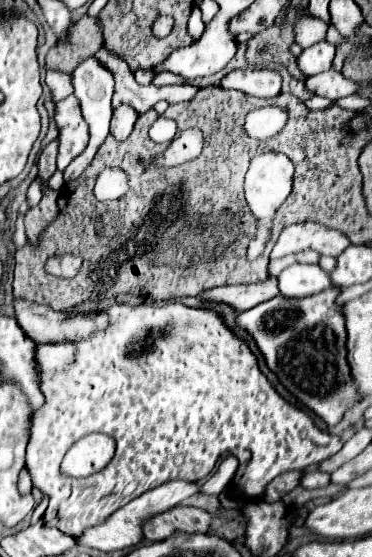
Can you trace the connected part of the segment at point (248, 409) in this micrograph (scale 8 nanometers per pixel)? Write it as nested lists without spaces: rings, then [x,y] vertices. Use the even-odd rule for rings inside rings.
[[[167,302],[163,306],[153,306],[153,304],[139,304],[139,306],[131,306],[131,304],[113,304],[113,306],[107,306],[103,310],[107,316],[109,316],[109,324],[107,328],[99,330],[99,332],[93,332],[89,334],[87,338],[81,338],[81,340],[67,340],[67,342],[55,342],[55,344],[37,344],[35,346],[35,370],[37,370],[37,382],[39,382],[39,388],[45,396],[45,402],[41,408],[35,410],[33,414],[33,426],[30,430],[30,438],[27,446],[27,455],[25,457],[25,468],[28,470],[33,487],[39,488],[47,498],[49,498],[49,506],[43,514],[43,522],[47,526],[55,526],[57,530],[61,530],[63,534],[67,536],[73,536],[73,538],[79,538],[87,528],[95,526],[95,524],[101,524],[103,520],[107,520],[115,510],[119,510],[121,506],[125,506],[127,502],[131,502],[133,498],[141,496],[143,492],[151,490],[151,488],[157,488],[161,486],[163,482],[171,482],[171,480],[187,480],[187,482],[197,482],[205,476],[209,476],[209,472],[213,470],[215,466],[215,460],[223,454],[223,452],[229,452],[233,454],[237,460],[239,460],[239,470],[235,474],[235,492],[239,494],[241,500],[259,500],[263,494],[265,494],[265,488],[267,484],[283,474],[283,472],[289,472],[289,470],[301,470],[301,468],[307,468],[311,464],[319,464],[327,458],[331,458],[333,454],[337,454],[341,448],[343,448],[343,442],[339,436],[331,436],[329,432],[321,430],[307,412],[295,408],[293,404],[289,404],[285,398],[279,396],[279,392],[271,386],[271,382],[263,376],[263,372],[259,370],[259,364],[257,364],[257,358],[255,354],[249,350],[247,342],[241,340],[239,336],[233,334],[231,328],[227,328],[227,324],[223,322],[223,318],[213,312],[213,310],[205,310],[205,308],[189,308],[189,306],[183,306],[179,302]],[[91,432],[103,432],[103,434],[109,434],[117,440],[117,452],[115,452],[115,458],[109,462],[109,466],[105,470],[101,470],[99,474],[93,474],[93,476],[87,476],[87,478],[71,478],[71,476],[65,476],[61,472],[61,460],[63,456],[67,454],[67,450],[79,440],[83,438],[85,434],[91,434]]]

